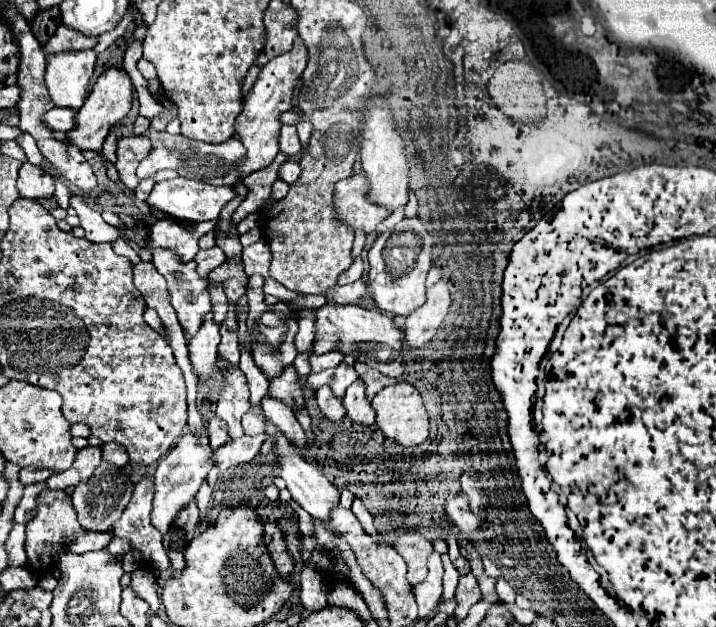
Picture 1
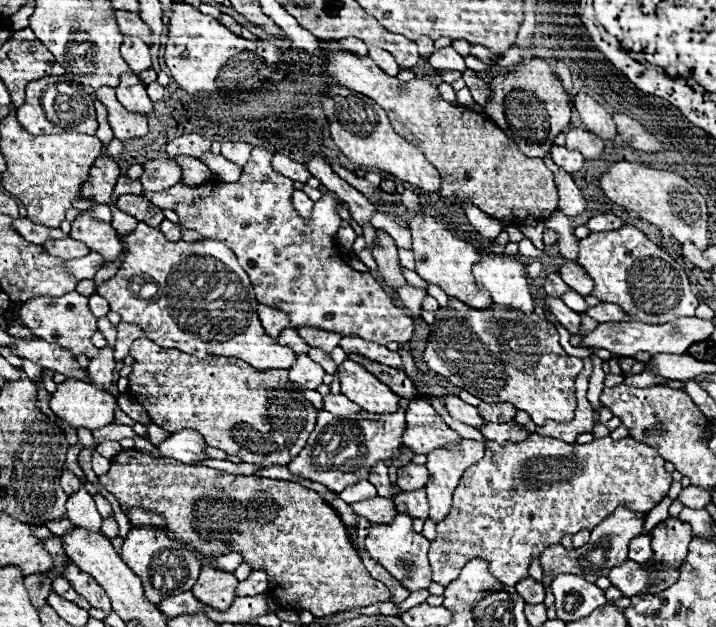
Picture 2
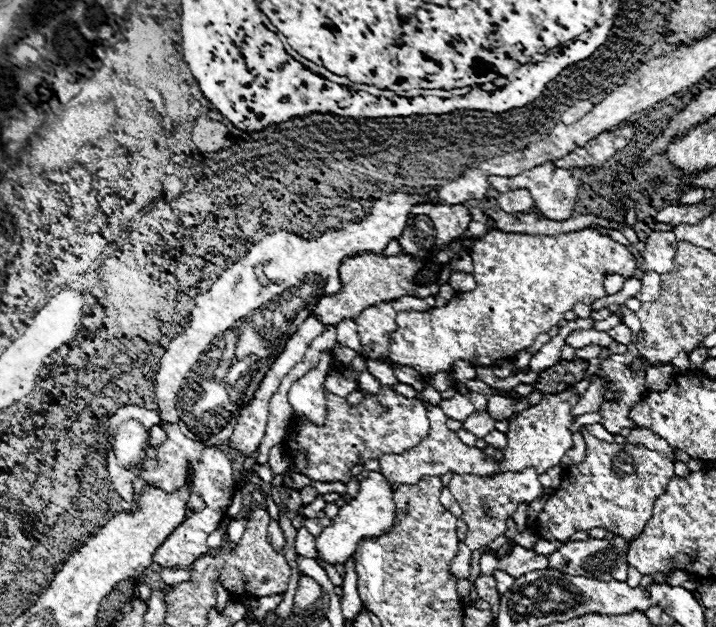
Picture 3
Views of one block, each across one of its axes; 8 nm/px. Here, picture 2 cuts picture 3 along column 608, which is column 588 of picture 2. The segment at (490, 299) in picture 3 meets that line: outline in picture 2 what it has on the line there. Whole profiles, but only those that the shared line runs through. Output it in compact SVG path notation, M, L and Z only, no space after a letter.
M626 224L614 232L592 232L578 242L578 248L576 262L592 276L596 284L592 296L600 302L618 304L632 320L644 320L646 324L666 324L682 316L694 316L700 302L692 294L684 270L668 252L650 242L634 226Z

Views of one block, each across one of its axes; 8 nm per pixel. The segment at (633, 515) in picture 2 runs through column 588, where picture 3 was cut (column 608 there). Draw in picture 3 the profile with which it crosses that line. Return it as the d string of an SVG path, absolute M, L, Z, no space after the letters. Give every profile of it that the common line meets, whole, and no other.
M614 534L612 540L600 540L600 538L588 538L588 540L576 540L564 544L558 552L548 556L550 568L558 572L566 572L570 576L594 576L596 580L620 580L626 582L628 578L628 560L626 552L630 548L630 542L626 542L622 536Z

